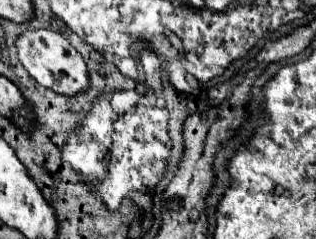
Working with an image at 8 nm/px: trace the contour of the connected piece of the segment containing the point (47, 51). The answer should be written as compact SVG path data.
M47 29L27 31L17 39L17 49L19 49L19 61L23 63L23 67L29 71L29 75L39 85L43 85L59 95L67 95L67 97L89 89L87 65L85 65L81 53L63 35L47 31Z

